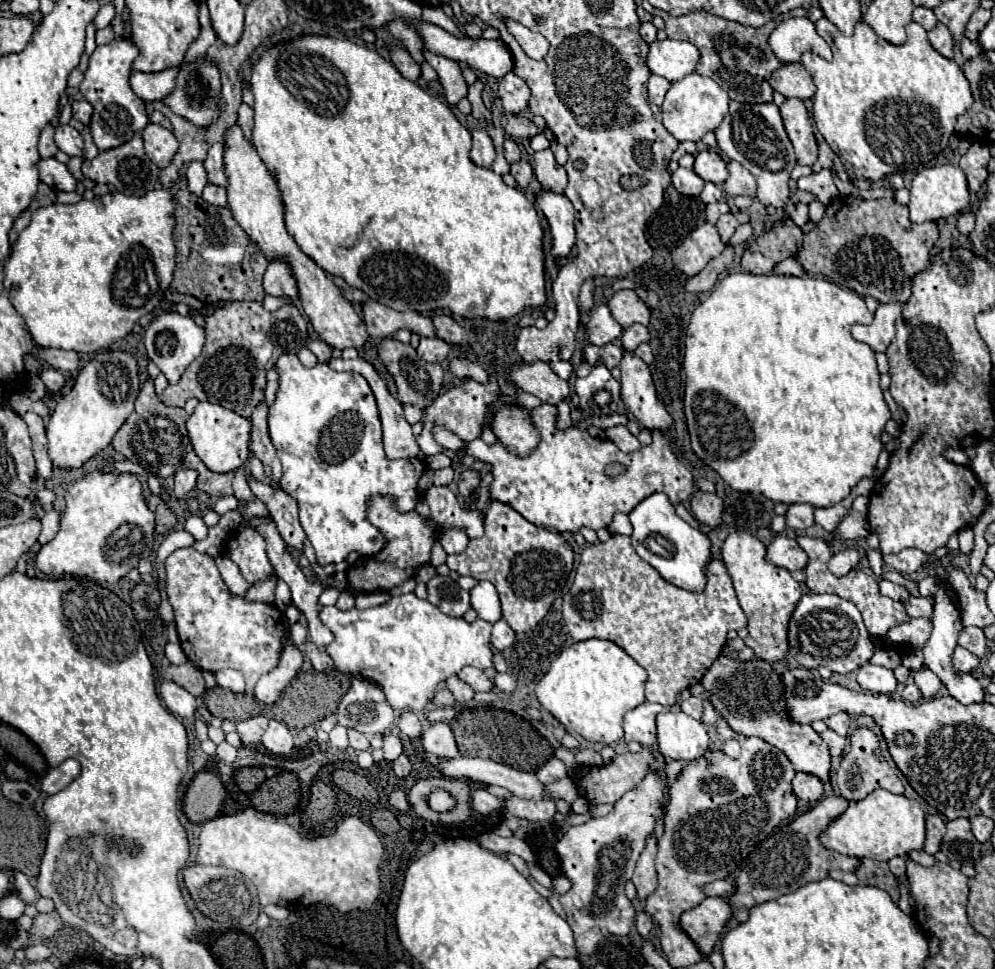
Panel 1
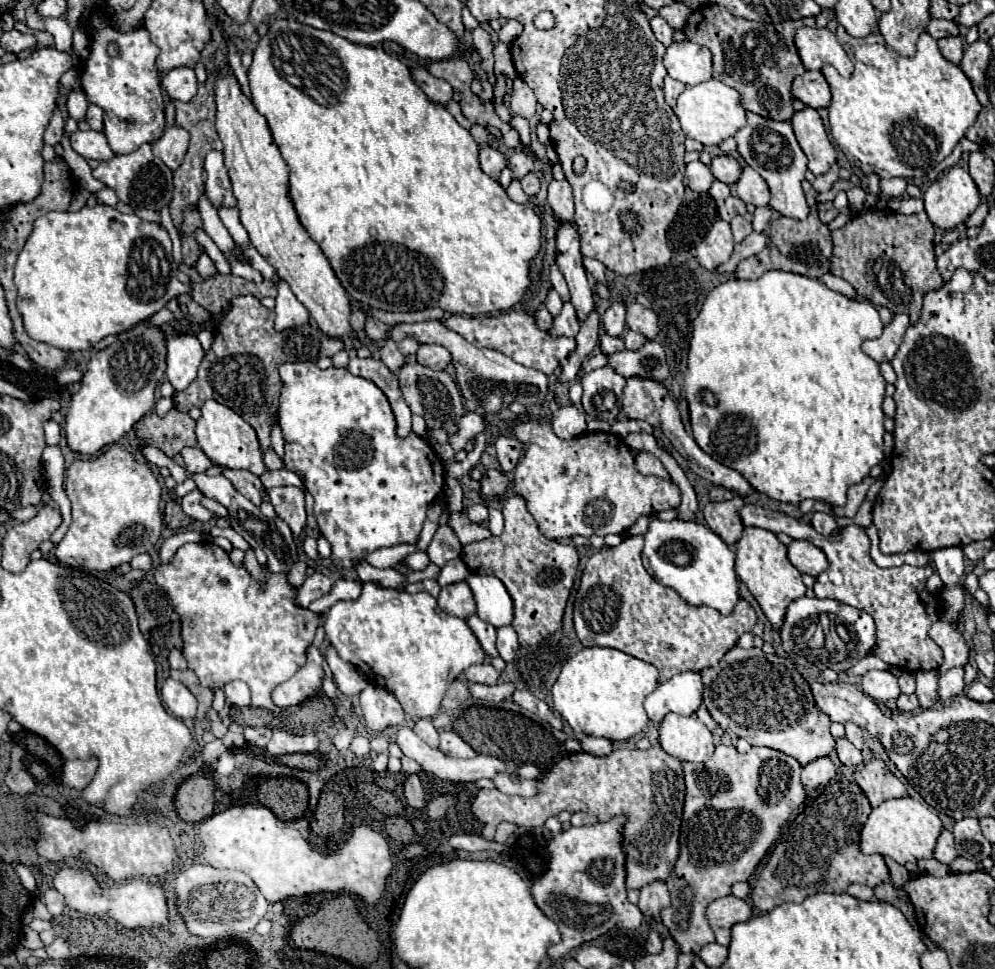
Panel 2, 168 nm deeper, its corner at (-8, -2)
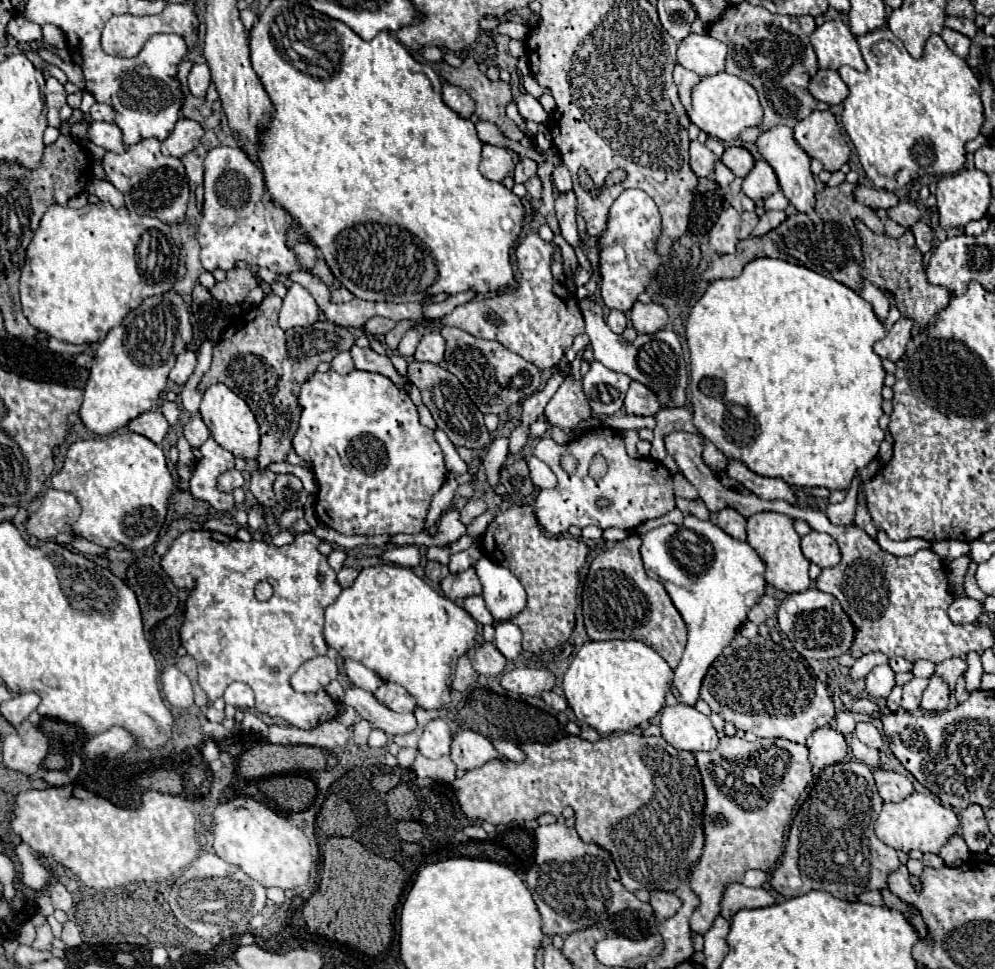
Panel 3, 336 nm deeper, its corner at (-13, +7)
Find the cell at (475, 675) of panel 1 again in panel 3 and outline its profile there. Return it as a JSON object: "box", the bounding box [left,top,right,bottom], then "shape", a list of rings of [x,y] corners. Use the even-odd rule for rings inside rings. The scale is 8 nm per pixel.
{"box":[472,642,506,676],"shape":[[[484,642],[472,654],[472,666],[482,676],[498,676],[506,666],[506,658],[492,642]]]}

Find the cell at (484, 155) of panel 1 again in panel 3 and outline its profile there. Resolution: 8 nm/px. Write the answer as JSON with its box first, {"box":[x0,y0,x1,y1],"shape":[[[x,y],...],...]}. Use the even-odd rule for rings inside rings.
{"box":[480,144,514,182],"shape":[[[486,144],[482,150],[482,162],[480,162],[480,172],[494,182],[502,182],[508,174],[514,170],[514,160],[506,148],[500,146],[490,146]]]}

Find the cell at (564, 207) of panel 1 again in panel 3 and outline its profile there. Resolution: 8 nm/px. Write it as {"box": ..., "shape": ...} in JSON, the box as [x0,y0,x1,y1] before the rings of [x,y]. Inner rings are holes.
{"box":[580,300,688,408],"shape":[[[580,300],[580,308],[586,320],[586,334],[590,336],[590,346],[594,350],[594,358],[602,362],[606,368],[614,372],[628,374],[632,380],[650,388],[662,408],[684,408],[686,404],[686,386],[688,386],[688,370],[684,362],[684,354],[680,350],[680,340],[672,330],[660,330],[648,336],[636,336],[634,342],[622,340],[622,336],[614,334],[604,322],[602,308],[592,300]]]}

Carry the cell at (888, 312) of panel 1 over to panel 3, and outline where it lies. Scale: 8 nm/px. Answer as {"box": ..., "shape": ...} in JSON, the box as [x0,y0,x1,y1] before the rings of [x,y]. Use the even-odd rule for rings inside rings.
{"box":[874,318,912,362],"shape":[[[900,318],[886,334],[884,340],[876,342],[874,344],[874,352],[880,356],[880,358],[888,358],[892,362],[900,360],[906,352],[906,344],[910,340],[910,330],[912,330],[912,320],[906,320],[906,318]]]}

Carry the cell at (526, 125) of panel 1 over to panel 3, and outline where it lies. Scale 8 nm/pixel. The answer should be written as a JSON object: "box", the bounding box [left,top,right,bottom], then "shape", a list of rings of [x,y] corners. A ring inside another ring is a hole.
{"box":[440,56,524,142],"shape":[[[466,56],[466,58],[464,58],[464,64],[462,64],[460,68],[452,68],[452,66],[444,64],[442,70],[440,70],[440,76],[442,76],[446,82],[450,82],[450,84],[454,84],[454,86],[458,86],[458,88],[462,88],[462,90],[466,90],[466,92],[470,94],[470,98],[476,102],[476,114],[478,114],[480,120],[488,120],[488,122],[496,124],[508,140],[520,142],[520,140],[524,138],[524,134],[520,132],[520,128],[506,116],[506,106],[508,106],[510,102],[514,102],[514,100],[512,100],[510,84],[506,84],[506,82],[502,82],[502,80],[490,82],[490,80],[486,78],[486,74],[482,74],[482,72],[478,70],[478,66],[476,66],[476,62],[474,62],[472,56]]]}

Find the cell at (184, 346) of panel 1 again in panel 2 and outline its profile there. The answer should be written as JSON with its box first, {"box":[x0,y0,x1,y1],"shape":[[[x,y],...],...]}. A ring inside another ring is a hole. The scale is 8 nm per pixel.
{"box":[167,333,203,389],"shape":[[[181,333],[175,337],[167,337],[167,379],[177,389],[187,389],[195,377],[199,363],[203,361],[203,347],[193,333]]]}

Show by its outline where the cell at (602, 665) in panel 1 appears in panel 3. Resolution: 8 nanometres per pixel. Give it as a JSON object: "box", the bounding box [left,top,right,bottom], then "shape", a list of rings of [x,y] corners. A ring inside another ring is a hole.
{"box":[562,642,672,736],"shape":[[[586,642],[564,674],[562,690],[578,722],[590,724],[598,734],[606,736],[628,732],[652,720],[664,708],[670,680],[672,670],[666,660],[644,642]]]}

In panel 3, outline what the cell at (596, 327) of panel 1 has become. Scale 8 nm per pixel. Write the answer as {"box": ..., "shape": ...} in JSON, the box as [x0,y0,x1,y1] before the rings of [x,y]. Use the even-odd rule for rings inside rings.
{"box":[598,190,672,312],"shape":[[[624,190],[608,210],[606,230],[598,236],[600,248],[600,294],[608,308],[628,312],[636,296],[646,290],[654,280],[658,266],[668,264],[672,258],[656,252],[656,242],[662,236],[662,216],[654,200],[642,190]]]}

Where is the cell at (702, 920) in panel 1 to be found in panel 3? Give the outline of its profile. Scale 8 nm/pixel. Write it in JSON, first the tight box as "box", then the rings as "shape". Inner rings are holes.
{"box":[722,884,776,920],"shape":[[[728,884],[722,898],[722,916],[730,920],[742,908],[764,908],[776,904],[776,898],[764,888],[748,888],[744,884]]]}

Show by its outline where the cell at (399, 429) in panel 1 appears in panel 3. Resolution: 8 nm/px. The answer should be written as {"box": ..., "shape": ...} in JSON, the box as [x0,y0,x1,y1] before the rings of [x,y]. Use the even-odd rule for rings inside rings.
{"box":[350,346,404,388],"shape":[[[352,346],[350,354],[352,354],[352,358],[354,358],[356,370],[378,372],[378,374],[382,374],[382,376],[388,376],[394,384],[398,384],[398,388],[404,388],[402,378],[400,378],[398,372],[394,370],[394,366],[392,366],[392,362],[390,362],[388,356],[380,356],[380,354],[376,354],[372,348],[358,348],[358,346]]]}

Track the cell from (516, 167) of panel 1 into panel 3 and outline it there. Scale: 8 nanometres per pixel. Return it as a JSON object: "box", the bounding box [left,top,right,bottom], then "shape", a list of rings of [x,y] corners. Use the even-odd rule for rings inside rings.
{"box":[524,176,542,200],"shape":[[[538,176],[530,178],[524,186],[526,186],[528,196],[530,196],[532,200],[540,200],[540,198],[542,198],[542,182],[540,182],[540,178],[538,178]]]}

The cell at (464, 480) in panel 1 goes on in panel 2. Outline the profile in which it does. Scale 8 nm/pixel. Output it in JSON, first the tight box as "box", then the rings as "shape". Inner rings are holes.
{"box":[481,471,509,497],"shape":[[[487,471],[485,477],[481,479],[481,495],[487,497],[499,497],[507,491],[509,479],[501,471]]]}

